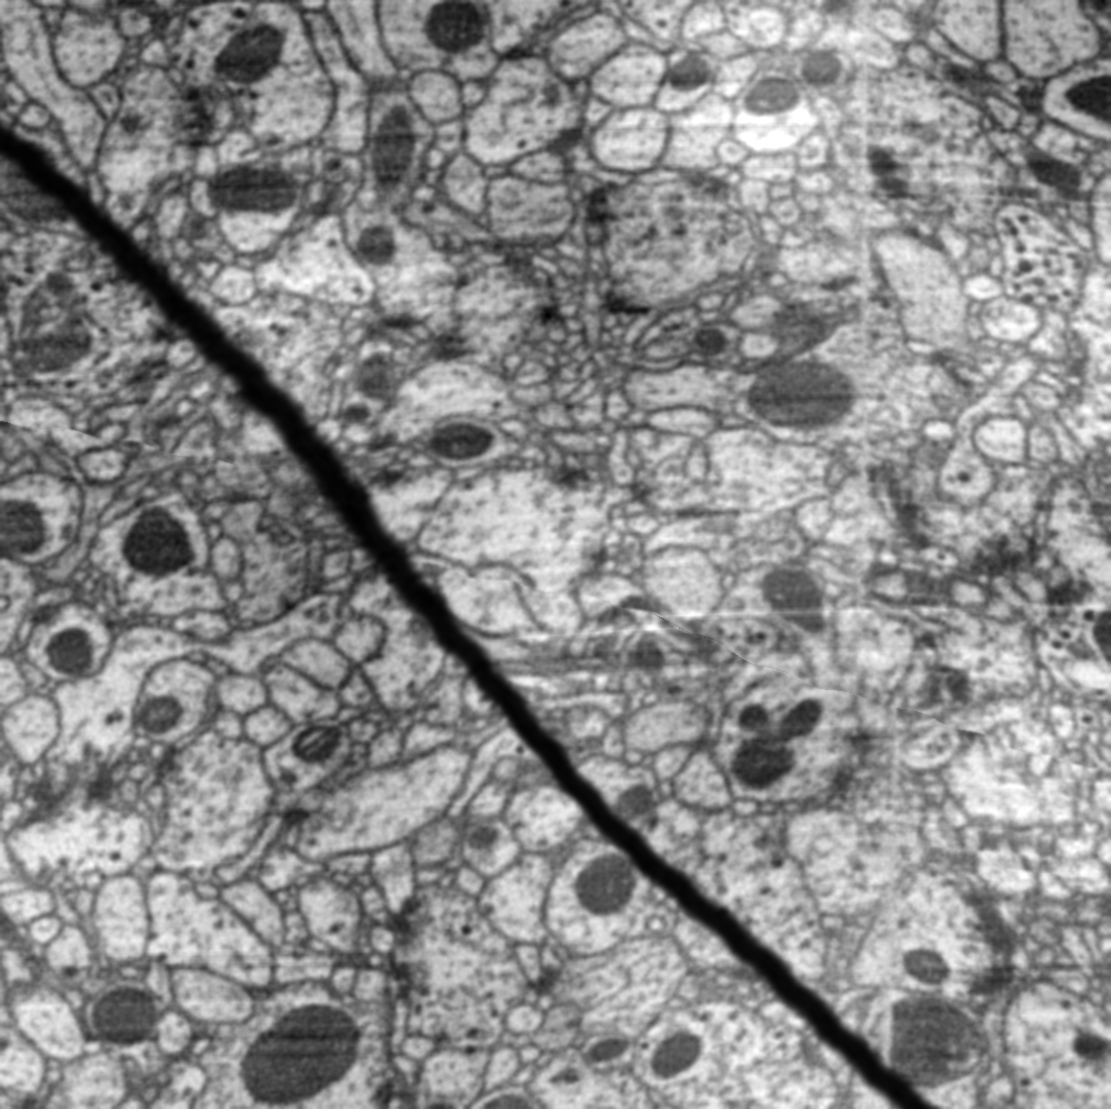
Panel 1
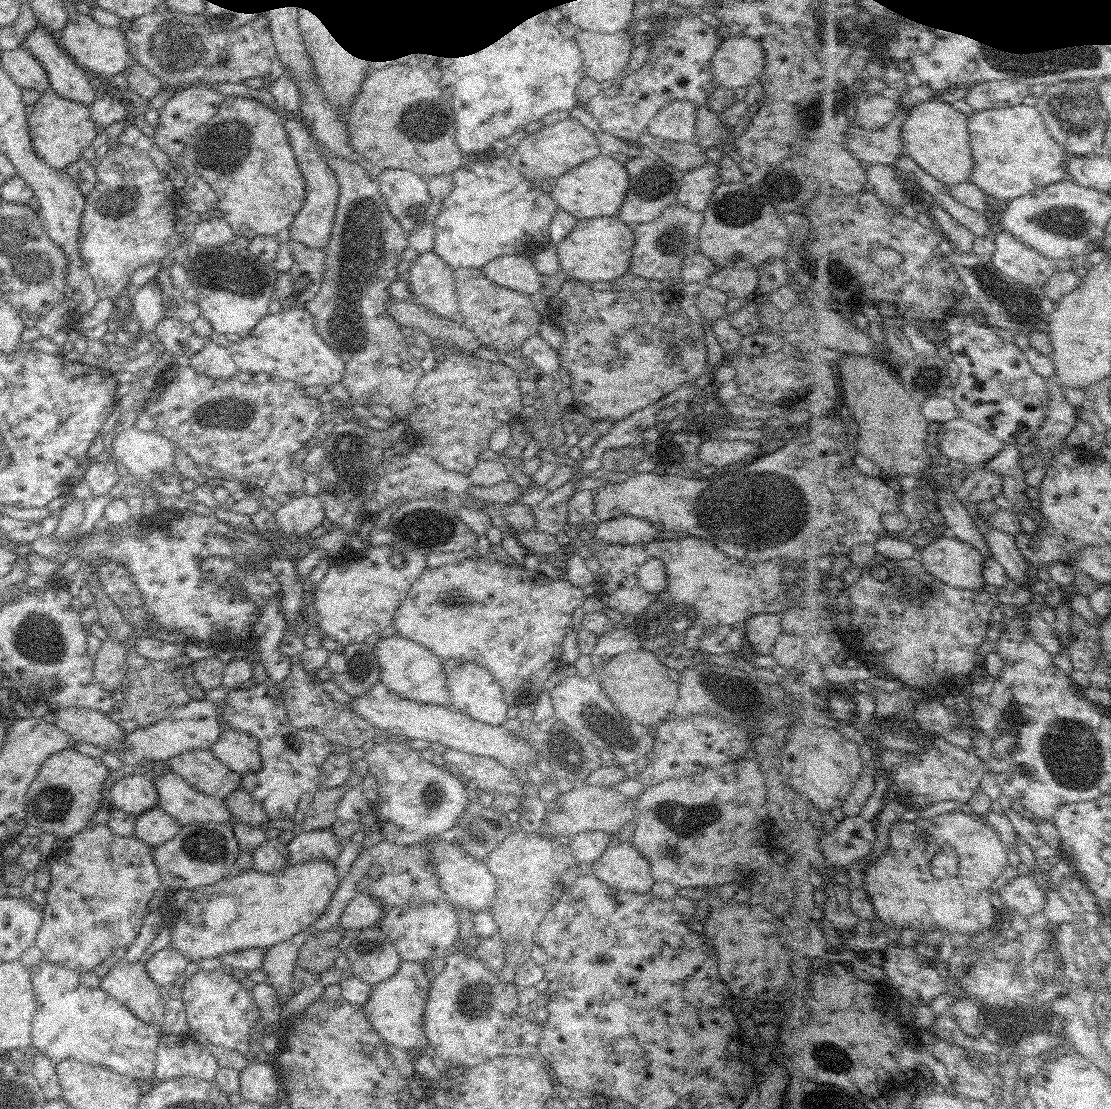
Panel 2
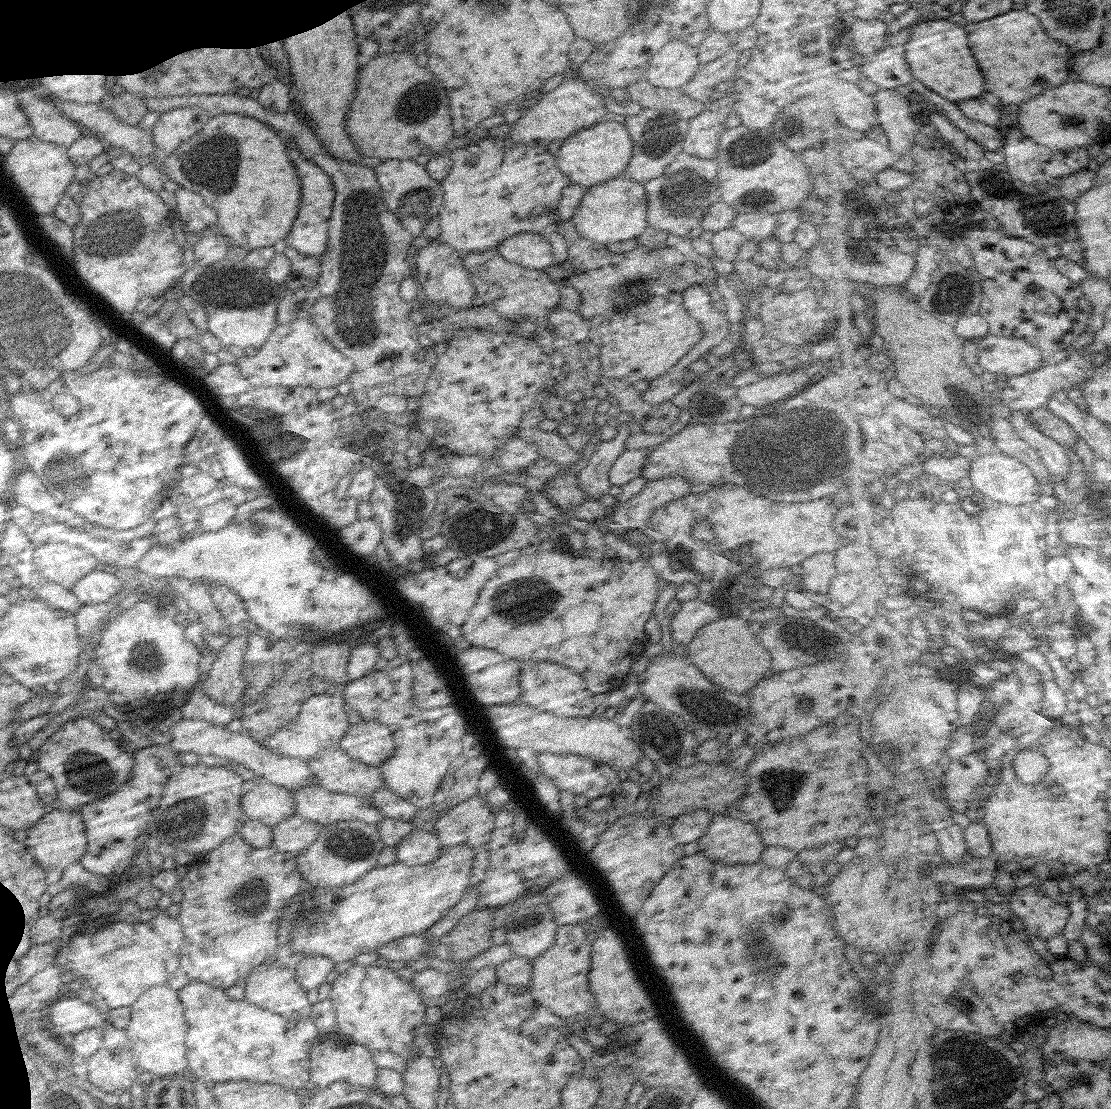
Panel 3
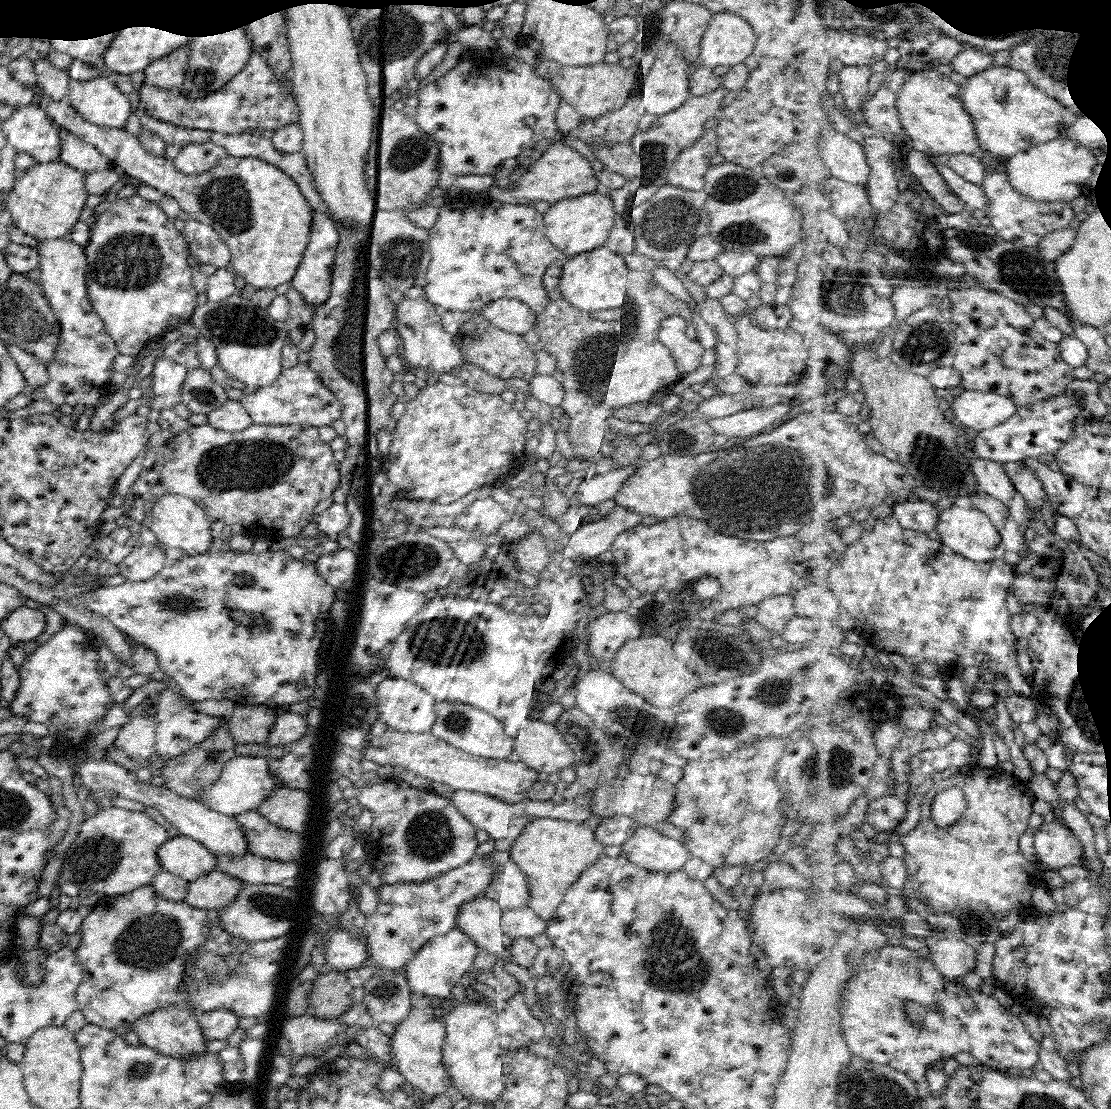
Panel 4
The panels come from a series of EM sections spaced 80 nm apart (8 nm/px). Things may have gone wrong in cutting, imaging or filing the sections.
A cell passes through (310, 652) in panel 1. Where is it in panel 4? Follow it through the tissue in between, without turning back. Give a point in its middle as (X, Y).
(267, 840)

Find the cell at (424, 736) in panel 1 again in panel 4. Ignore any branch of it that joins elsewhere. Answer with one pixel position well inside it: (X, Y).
(325, 886)

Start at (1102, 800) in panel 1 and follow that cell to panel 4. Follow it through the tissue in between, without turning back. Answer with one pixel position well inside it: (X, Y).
(1057, 846)

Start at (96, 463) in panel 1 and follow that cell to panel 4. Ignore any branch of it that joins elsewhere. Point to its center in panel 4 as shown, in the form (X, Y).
(25, 624)

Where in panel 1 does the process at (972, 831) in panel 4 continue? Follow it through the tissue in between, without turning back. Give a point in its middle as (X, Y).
(991, 779)

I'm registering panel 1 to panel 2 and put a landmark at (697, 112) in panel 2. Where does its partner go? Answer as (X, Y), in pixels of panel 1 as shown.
(736, 0)

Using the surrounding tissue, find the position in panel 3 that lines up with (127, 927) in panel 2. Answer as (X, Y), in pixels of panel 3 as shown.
(267, 935)

